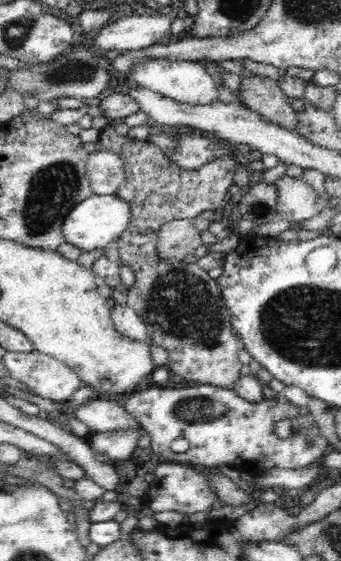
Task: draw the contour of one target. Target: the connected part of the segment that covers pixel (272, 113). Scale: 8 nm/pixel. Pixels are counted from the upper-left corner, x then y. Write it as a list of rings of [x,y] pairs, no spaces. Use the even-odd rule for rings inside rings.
[[[260,75],[241,77],[241,95],[236,99],[251,111],[288,131],[294,131],[296,113],[278,82]]]

